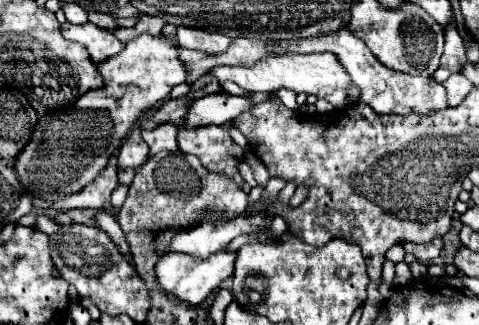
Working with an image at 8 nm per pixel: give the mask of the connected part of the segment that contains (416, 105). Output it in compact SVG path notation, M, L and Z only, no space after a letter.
M340 31L340 33L330 33L330 35L320 35L312 39L298 39L292 43L292 53L316 53L316 51L330 51L338 55L340 63L344 63L344 69L350 73L352 81L360 87L360 101L370 105L376 113L398 113L398 115L408 115L408 113L428 113L428 111L440 111L448 109L446 101L446 89L436 83L434 79L420 79L412 75L404 75L400 71L392 71L390 67L384 67L360 39L352 37L350 31Z

